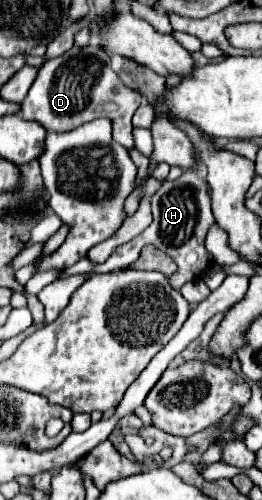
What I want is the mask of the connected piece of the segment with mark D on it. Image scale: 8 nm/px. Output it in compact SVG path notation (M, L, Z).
M73 46L63 56L45 62L21 106L25 120L39 122L47 132L67 132L79 128L95 118L109 118L112 122L113 140L131 150L133 126L131 116L139 108L143 96L123 84L121 76L111 70L111 56L99 46Z

